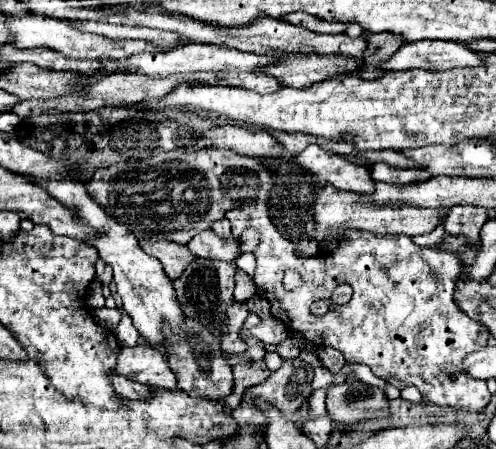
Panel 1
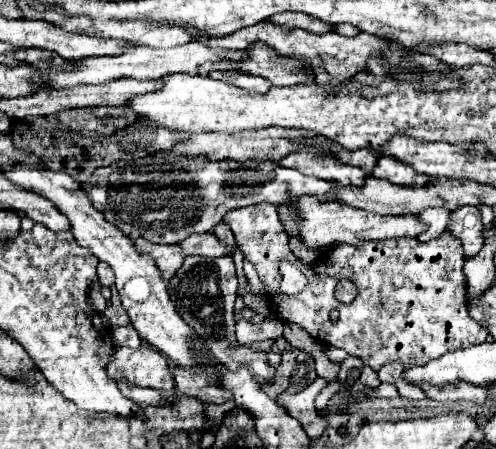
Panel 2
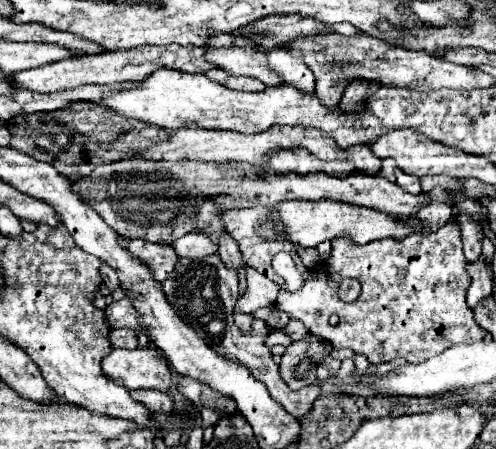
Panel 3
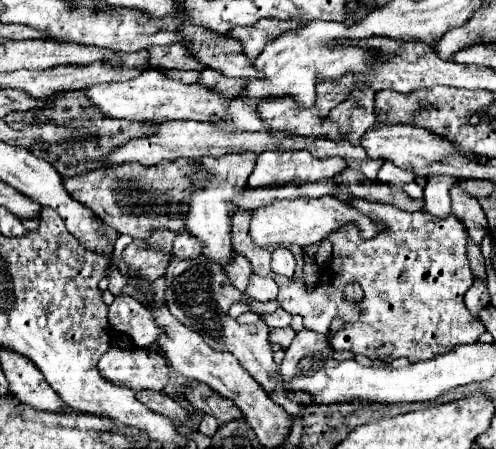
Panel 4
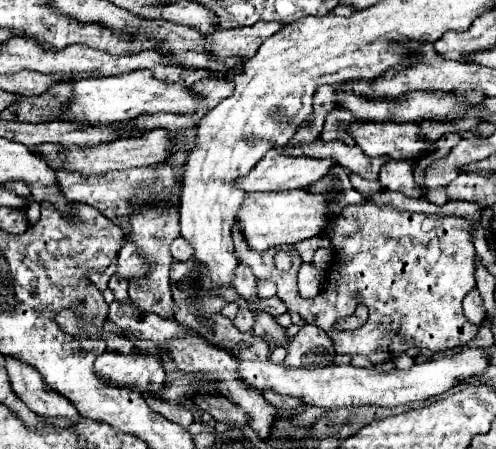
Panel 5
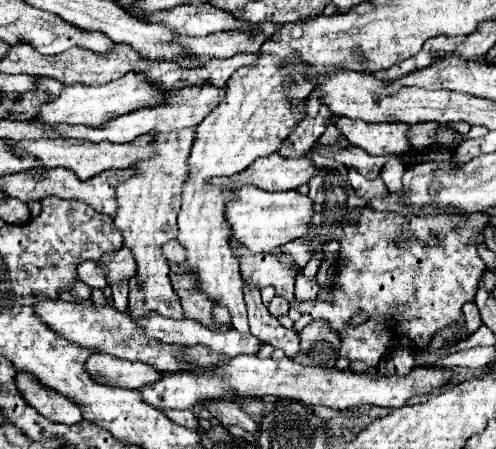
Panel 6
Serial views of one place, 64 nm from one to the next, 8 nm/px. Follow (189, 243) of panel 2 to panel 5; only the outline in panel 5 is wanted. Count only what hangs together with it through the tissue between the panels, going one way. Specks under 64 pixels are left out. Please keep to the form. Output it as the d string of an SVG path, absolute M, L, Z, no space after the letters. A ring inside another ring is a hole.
M176 238L170 246L170 254L174 260L180 260L180 262L186 262L190 256L192 256L192 248L188 248L188 244L184 244L182 238Z

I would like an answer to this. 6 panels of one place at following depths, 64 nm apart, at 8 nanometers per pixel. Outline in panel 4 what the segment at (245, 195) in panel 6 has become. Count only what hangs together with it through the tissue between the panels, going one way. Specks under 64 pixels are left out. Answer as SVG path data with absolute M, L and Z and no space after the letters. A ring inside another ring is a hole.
M334 196L274 200L272 204L250 212L250 238L260 248L266 248L270 244L298 244L304 248L312 242L324 240L330 232L334 232L336 228L340 228L342 224L348 224L348 222L352 222L360 228L362 238L370 238L380 230L368 216L360 214L350 204L344 204Z

